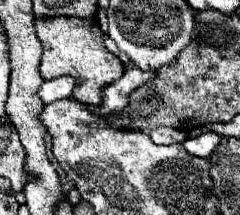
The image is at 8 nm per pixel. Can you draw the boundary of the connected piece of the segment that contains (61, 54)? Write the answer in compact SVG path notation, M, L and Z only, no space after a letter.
M56 17L56 19L36 19L36 35L44 47L40 75L44 79L54 79L70 75L76 79L74 99L84 105L98 107L102 103L102 91L108 83L114 83L122 77L124 63L112 55L102 41L102 31L96 19L78 19L78 17Z

